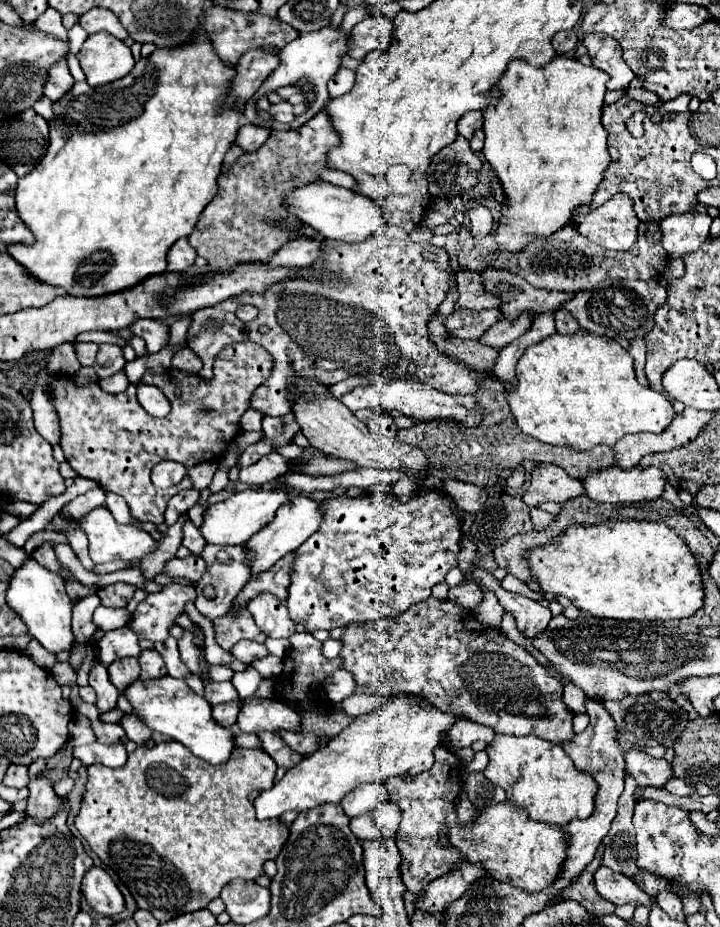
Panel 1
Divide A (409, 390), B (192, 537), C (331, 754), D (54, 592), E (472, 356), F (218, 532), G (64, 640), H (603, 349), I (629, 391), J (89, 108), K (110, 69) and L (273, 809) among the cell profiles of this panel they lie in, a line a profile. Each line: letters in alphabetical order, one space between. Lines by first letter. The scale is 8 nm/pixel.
A
B
C L
D G
E
F
H I
J
K

